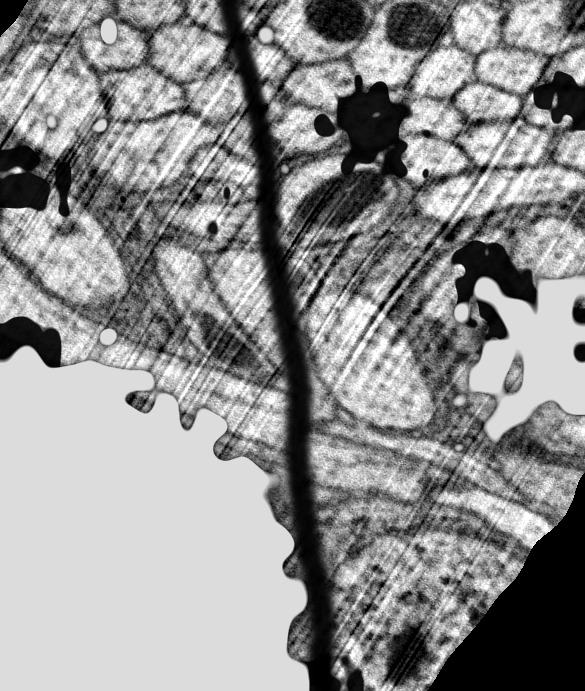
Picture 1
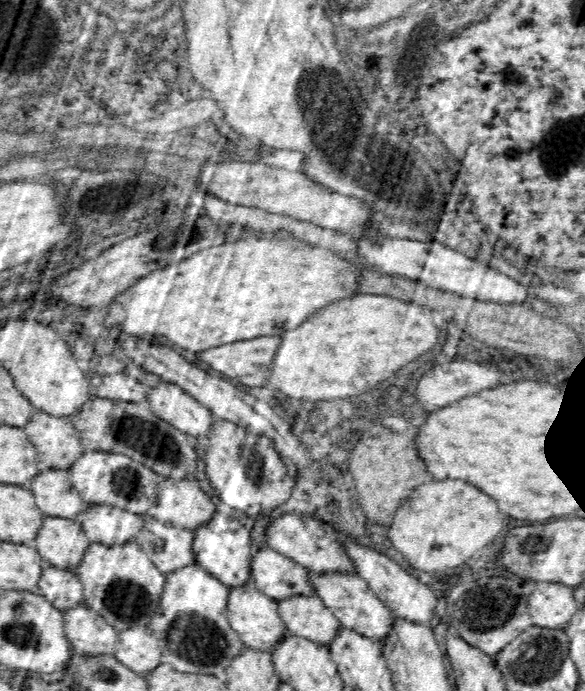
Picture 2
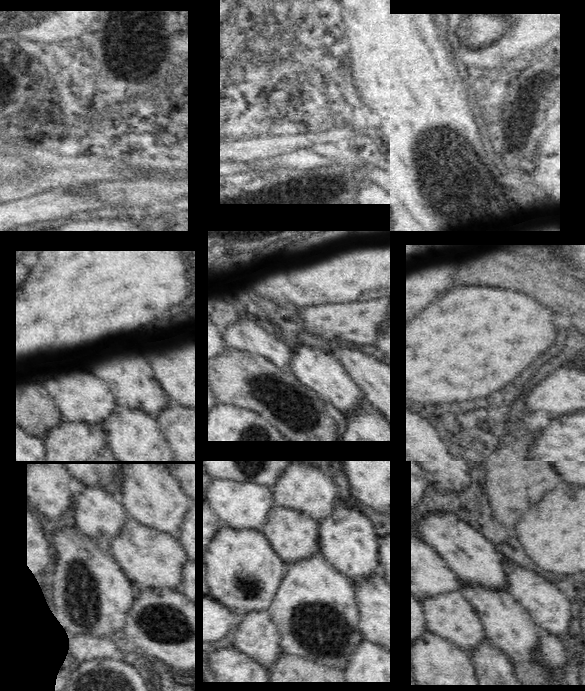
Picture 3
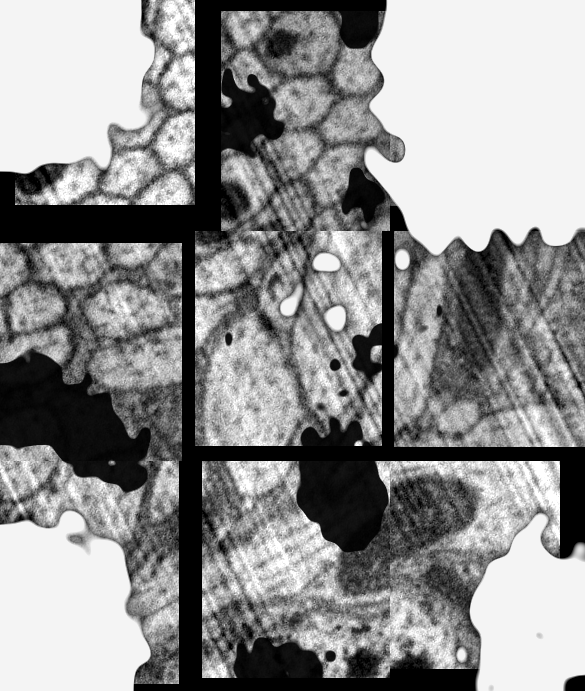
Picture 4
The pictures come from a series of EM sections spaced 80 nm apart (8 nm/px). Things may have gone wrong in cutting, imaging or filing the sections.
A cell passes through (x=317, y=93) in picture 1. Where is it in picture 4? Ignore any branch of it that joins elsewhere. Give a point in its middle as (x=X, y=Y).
(x=125, y=173)

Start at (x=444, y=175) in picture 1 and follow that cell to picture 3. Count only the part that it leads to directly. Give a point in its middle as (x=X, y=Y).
(x=477, y=563)

